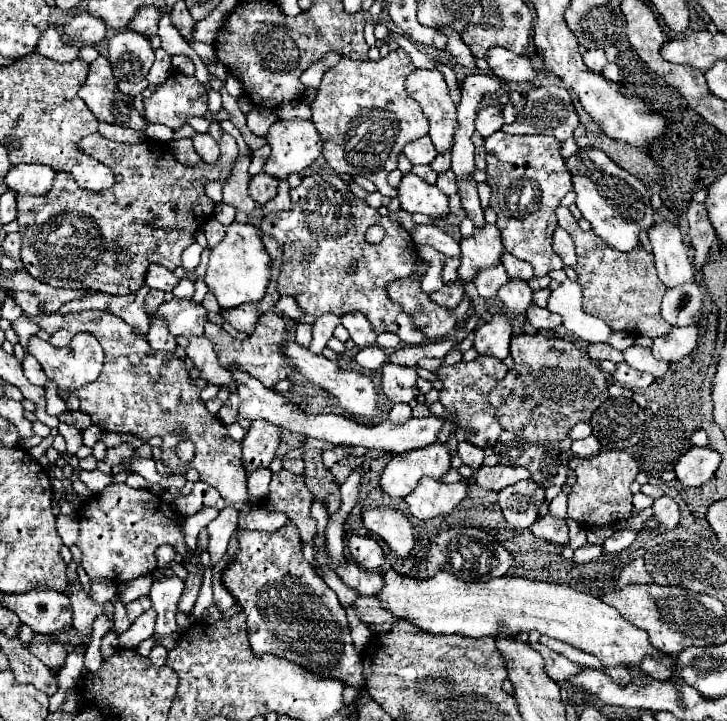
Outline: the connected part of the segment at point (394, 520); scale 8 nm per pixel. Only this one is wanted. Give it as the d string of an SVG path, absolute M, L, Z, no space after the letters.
M381 505L381 507L363 511L361 521L371 533L375 533L383 541L387 541L389 549L395 553L397 559L405 559L409 555L409 551L413 549L415 539L413 539L411 523L403 511Z

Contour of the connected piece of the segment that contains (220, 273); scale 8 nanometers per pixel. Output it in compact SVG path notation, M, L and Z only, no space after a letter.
M231 223L225 239L211 249L211 259L205 275L209 291L217 295L221 309L233 309L243 303L255 303L263 299L265 287L271 279L271 257L263 247L259 231L249 223Z

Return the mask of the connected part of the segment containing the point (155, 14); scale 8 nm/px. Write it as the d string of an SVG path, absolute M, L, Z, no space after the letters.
M141 7L141 9L137 9L135 17L129 21L129 29L135 31L135 33L141 33L145 37L153 37L153 35L157 35L159 17L161 17L159 9Z

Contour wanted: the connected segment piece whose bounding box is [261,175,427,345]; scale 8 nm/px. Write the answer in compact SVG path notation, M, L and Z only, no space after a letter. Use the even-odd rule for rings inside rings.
M339 175L303 177L301 185L291 189L291 201L293 201L293 207L289 211L265 215L261 223L261 231L267 235L273 235L283 247L283 265L277 279L279 295L295 297L299 309L313 317L321 317L325 313L333 313L341 317L349 311L361 311L369 319L375 333L391 331L399 335L403 343L409 343L409 345L425 343L427 337L421 335L421 331L413 329L413 323L409 321L407 313L397 303L389 301L385 293L387 283L409 277L409 273L413 273L413 265L417 263L417 251L409 233L397 221L391 221L385 215L379 215L377 209L369 207L363 199L355 197L349 185ZM375 223L379 223L385 229L385 237L379 245L371 245L365 241L365 231ZM355 261L357 261L357 271L349 273L349 265Z

